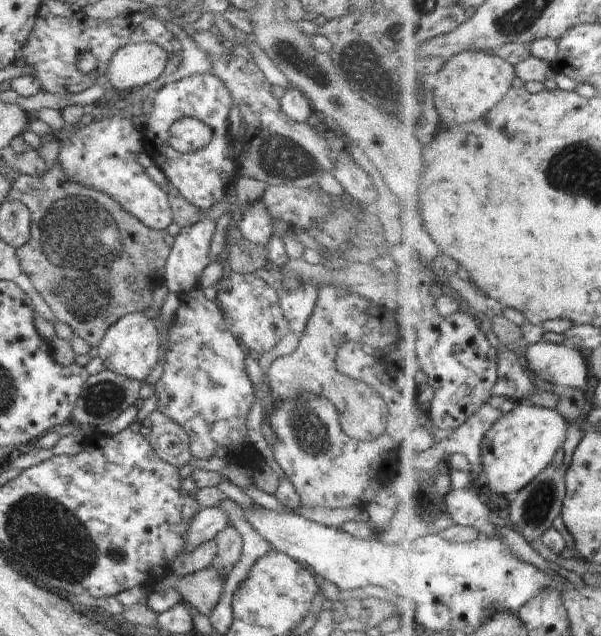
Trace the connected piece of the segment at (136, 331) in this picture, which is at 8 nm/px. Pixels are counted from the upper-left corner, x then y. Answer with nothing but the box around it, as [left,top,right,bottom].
[94,312,160,383]

